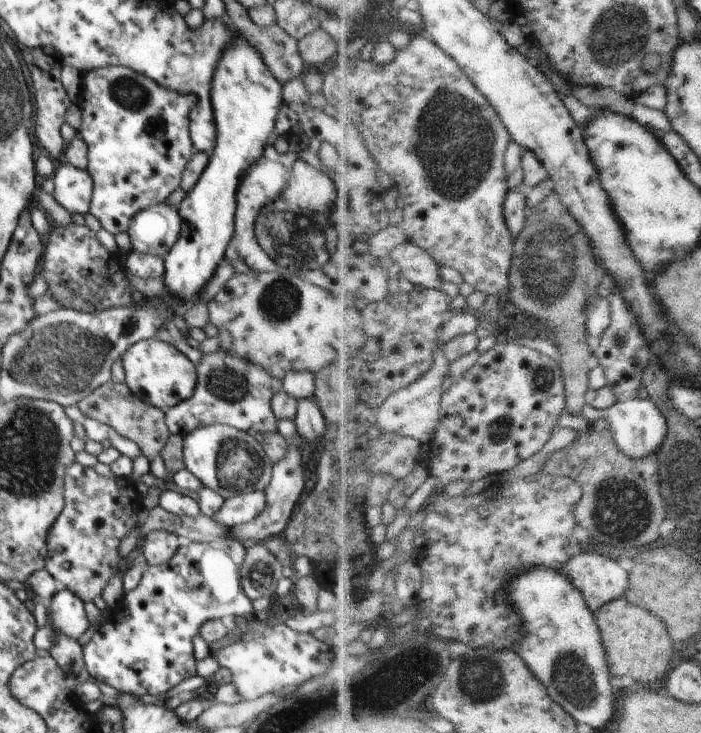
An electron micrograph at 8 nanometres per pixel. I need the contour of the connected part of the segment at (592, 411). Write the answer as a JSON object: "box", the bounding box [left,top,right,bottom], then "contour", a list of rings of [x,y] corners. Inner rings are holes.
{"box":[582,397,669,459],"contour":[[[639,397],[630,398],[625,402],[616,403],[608,410],[596,410],[594,406],[588,405],[583,409],[582,415],[592,423],[608,419],[612,424],[618,445],[632,459],[646,459],[648,456],[660,454],[669,436],[669,421],[658,404],[650,397],[647,400]]]}

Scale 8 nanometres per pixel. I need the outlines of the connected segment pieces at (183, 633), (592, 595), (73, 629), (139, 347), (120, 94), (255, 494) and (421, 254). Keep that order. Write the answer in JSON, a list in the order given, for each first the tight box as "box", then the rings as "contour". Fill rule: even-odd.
[{"box":[85,539,254,697],"contour":[[[225,539],[219,541],[217,544],[192,543],[188,544],[188,546],[179,546],[177,552],[172,556],[172,559],[168,560],[166,563],[163,563],[162,565],[149,565],[135,590],[130,591],[128,594],[124,594],[122,599],[116,604],[116,610],[112,612],[114,616],[110,617],[108,622],[103,622],[104,626],[98,630],[100,636],[94,636],[94,638],[85,645],[86,650],[88,650],[85,667],[88,669],[88,673],[90,673],[90,678],[104,682],[120,693],[128,693],[134,697],[139,697],[144,695],[144,692],[146,692],[148,688],[153,691],[153,694],[165,693],[180,684],[183,680],[197,675],[197,660],[194,658],[193,640],[194,636],[200,633],[201,627],[207,621],[221,619],[225,616],[244,617],[245,615],[254,612],[251,604],[252,600],[247,596],[242,583],[240,583],[240,568],[242,564],[244,564],[246,552],[247,545],[242,544],[240,541],[236,541],[235,539]],[[90,646],[96,646],[96,648],[94,648],[96,658],[92,658],[92,654],[90,654],[92,648],[90,648]]]},{"box":[561,552,630,614],"contour":[[[582,552],[561,570],[584,594],[595,614],[612,600],[626,596],[630,589],[630,572],[618,561],[600,554]]]},{"box":[33,587,91,651],"contour":[[[59,587],[58,591],[45,603],[47,606],[47,622],[42,629],[37,630],[33,642],[36,649],[45,649],[50,651],[61,635],[72,639],[78,639],[91,625],[87,620],[84,602],[69,592],[64,587]]]},{"box":[121,337,197,412],"contour":[[[157,337],[130,346],[121,357],[127,388],[142,402],[166,412],[168,408],[190,399],[197,384],[195,365],[172,344]]]},{"box":[78,65,196,235],"contour":[[[111,65],[82,75],[78,102],[82,125],[78,134],[87,145],[87,172],[93,181],[89,212],[102,228],[116,235],[129,228],[130,220],[139,211],[164,203],[181,186],[186,164],[196,152],[189,136],[189,115],[194,100],[188,95],[164,89],[149,77],[124,66]]]},{"box":[213,491,265,529],"contour":[[[251,491],[226,499],[213,518],[228,529],[251,522],[265,508],[265,492]]]},{"box":[389,240,442,289],"contour":[[[412,240],[398,245],[389,255],[389,262],[396,262],[402,268],[402,275],[427,289],[440,289],[442,276],[440,264],[424,248]]]}]

